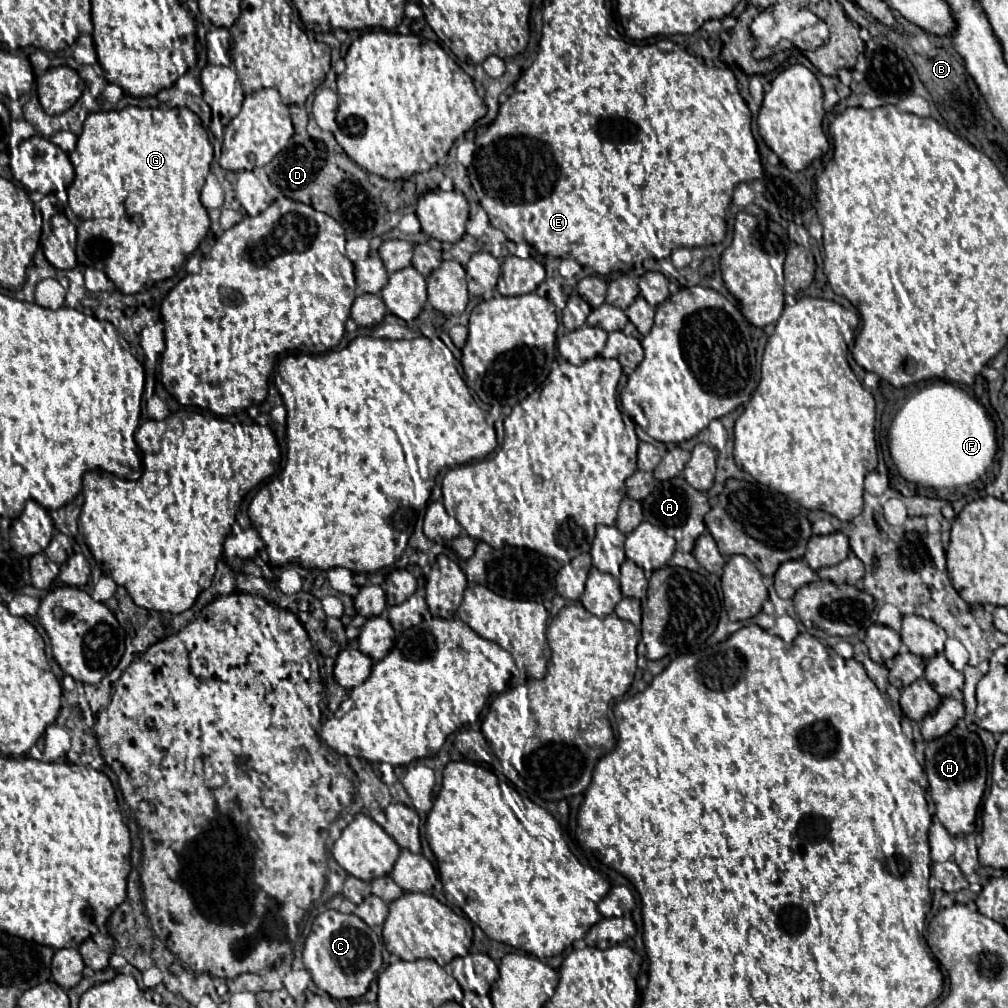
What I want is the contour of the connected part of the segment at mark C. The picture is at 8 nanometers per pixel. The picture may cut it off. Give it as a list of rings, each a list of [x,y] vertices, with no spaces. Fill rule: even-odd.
[[[326,910],[318,914],[312,924],[302,960],[314,984],[332,998],[362,998],[382,966],[382,942],[376,932],[358,916]]]

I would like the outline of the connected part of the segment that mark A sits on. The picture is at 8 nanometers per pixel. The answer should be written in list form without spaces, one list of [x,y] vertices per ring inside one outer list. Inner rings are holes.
[[[676,476],[672,480],[666,482],[658,482],[654,492],[642,500],[642,508],[644,508],[644,520],[662,528],[666,534],[674,536],[676,540],[676,550],[680,552],[692,552],[696,538],[706,530],[704,526],[704,516],[710,510],[708,498],[704,492],[692,488],[682,476]]]

